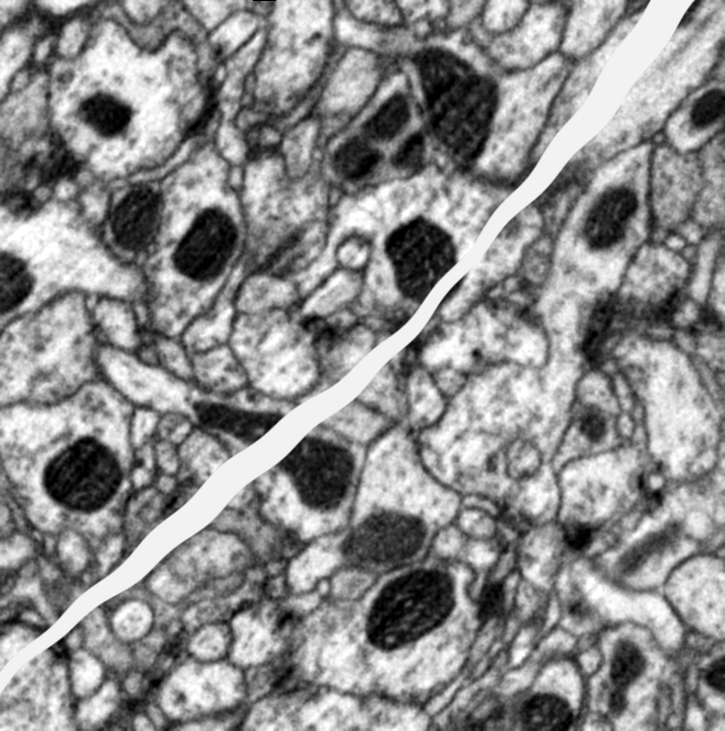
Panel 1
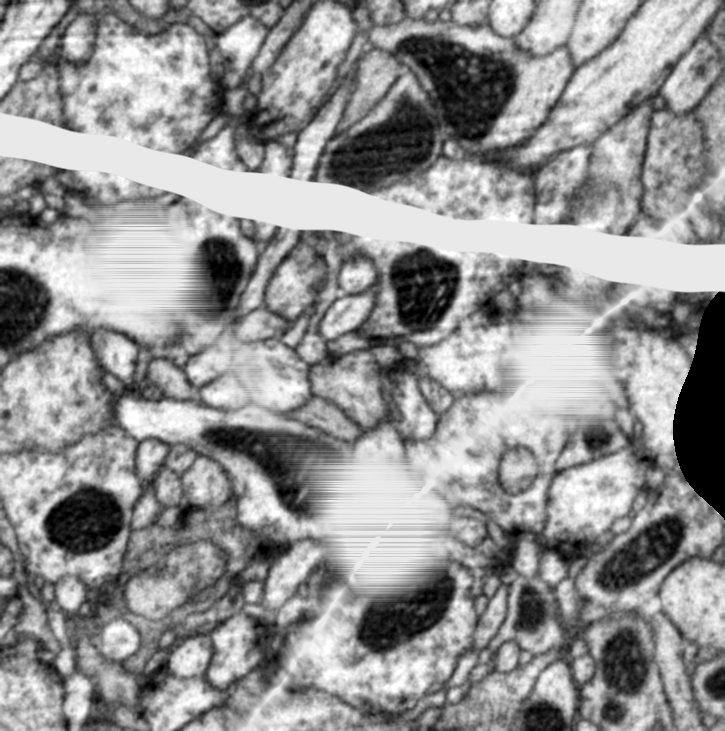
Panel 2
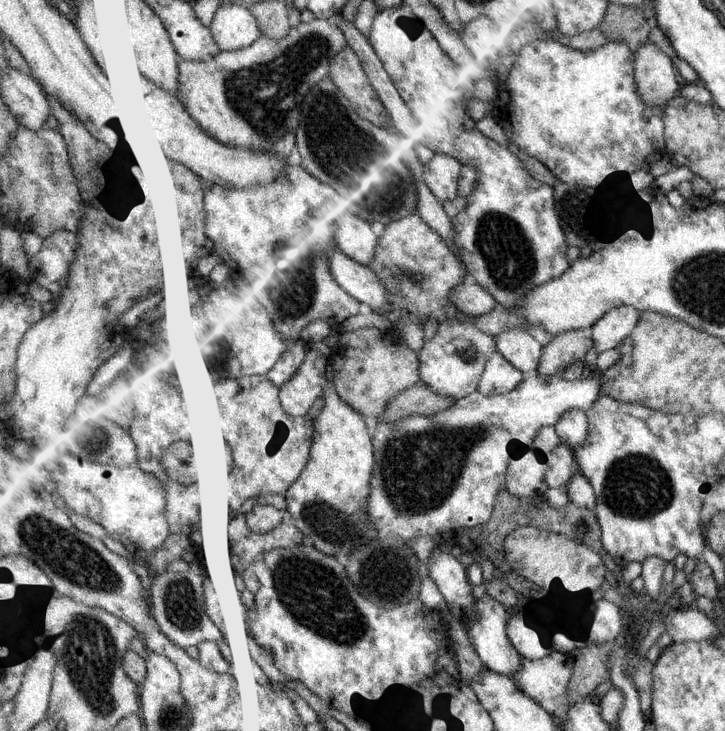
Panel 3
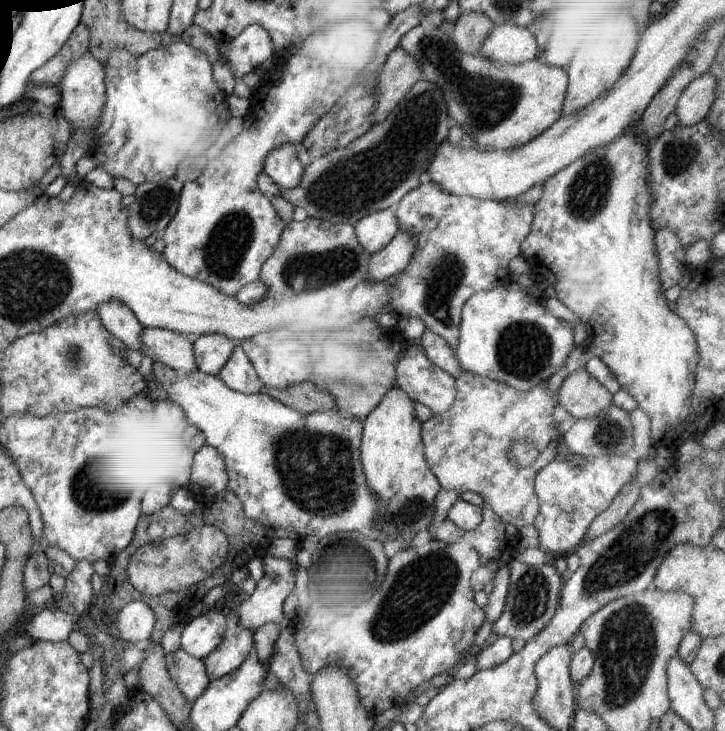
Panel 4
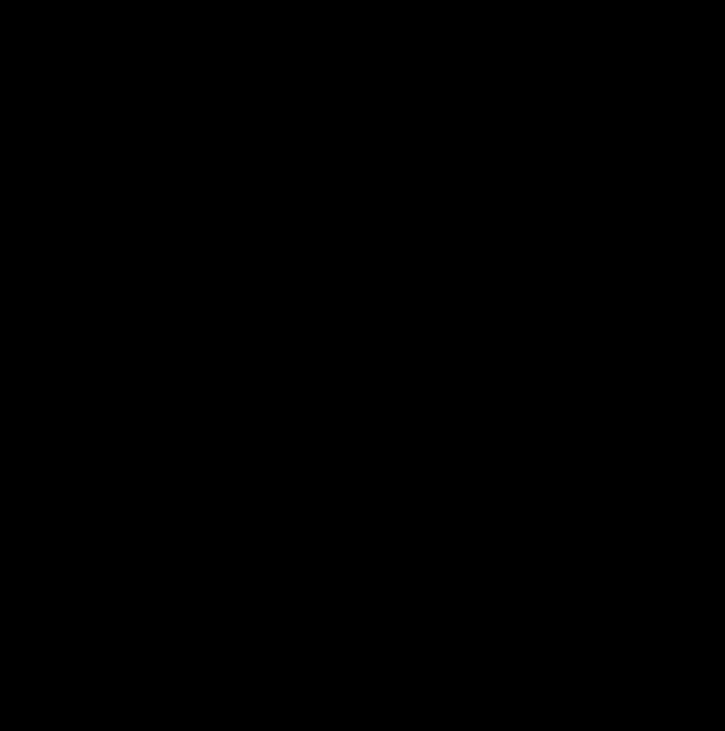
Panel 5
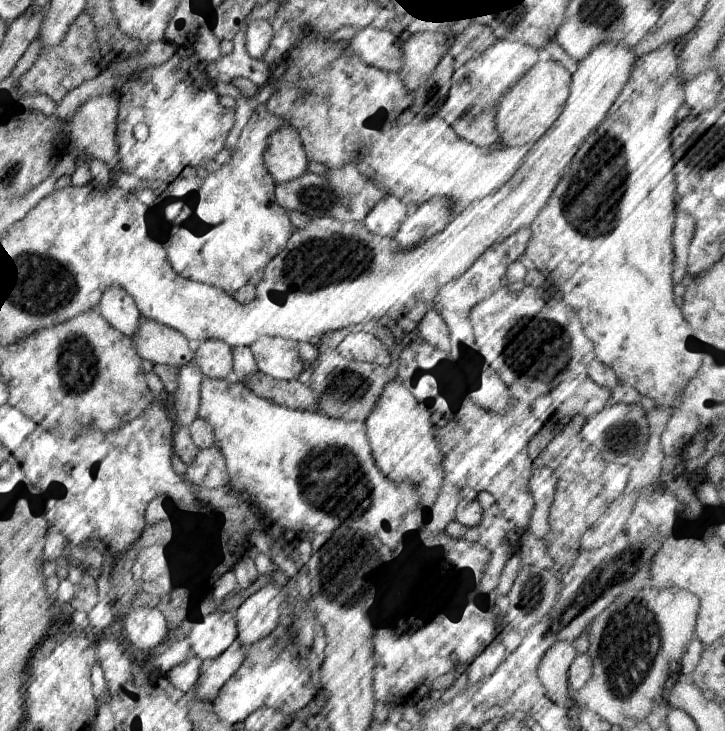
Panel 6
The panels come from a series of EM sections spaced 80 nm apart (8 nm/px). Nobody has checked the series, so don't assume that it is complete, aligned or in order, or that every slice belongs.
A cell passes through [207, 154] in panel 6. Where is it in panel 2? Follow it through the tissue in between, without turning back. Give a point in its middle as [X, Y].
[142, 99]

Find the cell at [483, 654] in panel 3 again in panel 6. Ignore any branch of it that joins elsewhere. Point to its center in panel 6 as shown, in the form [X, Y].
[215, 673]

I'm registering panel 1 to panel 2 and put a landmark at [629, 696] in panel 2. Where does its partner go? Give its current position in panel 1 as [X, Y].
[635, 688]

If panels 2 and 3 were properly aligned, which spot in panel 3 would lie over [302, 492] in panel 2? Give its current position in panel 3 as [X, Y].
[427, 486]

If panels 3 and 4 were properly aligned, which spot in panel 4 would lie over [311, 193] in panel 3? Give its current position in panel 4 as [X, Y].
[428, 199]

